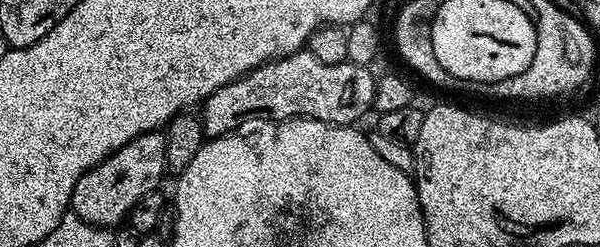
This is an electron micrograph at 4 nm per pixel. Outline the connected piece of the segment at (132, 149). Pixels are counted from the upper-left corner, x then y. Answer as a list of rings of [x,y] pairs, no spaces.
[[[141,133],[137,139],[125,143],[125,147],[121,147],[114,155],[106,157],[104,161],[97,163],[97,167],[85,171],[85,175],[77,179],[77,187],[73,187],[71,196],[70,212],[90,225],[118,226],[126,222],[127,214],[139,200],[160,188],[163,173],[167,172],[163,133]]]

